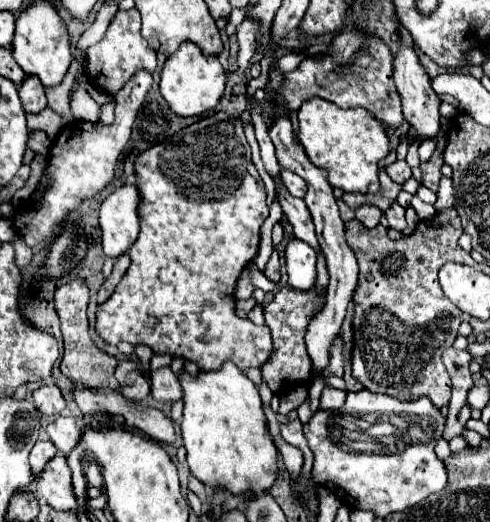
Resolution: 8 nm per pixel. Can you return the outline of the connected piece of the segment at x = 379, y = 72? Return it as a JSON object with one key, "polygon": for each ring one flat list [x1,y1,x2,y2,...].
{"polygon":[[355,23,351,27,345,27,343,33,339,33,331,41,333,53,319,55,319,57,307,57,301,61,301,65,283,75,283,85,271,93,265,95,265,99,259,103,261,115,267,123,267,129,275,121,275,113,279,111,297,111,305,101,313,97,323,97,327,101,337,103,339,107,363,107,371,111,383,125,399,127,403,123,403,111,401,111,401,97,393,83,393,55,389,47,369,33,361,31]]}

